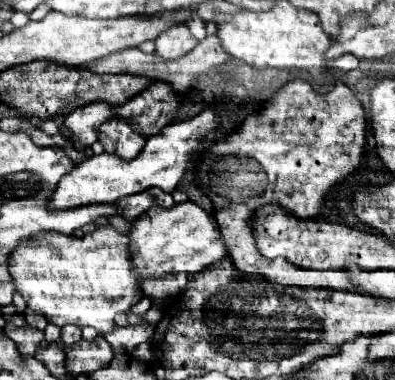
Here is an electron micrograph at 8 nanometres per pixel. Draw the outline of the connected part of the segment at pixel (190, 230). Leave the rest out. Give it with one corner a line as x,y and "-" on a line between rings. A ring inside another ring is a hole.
185,201
171,209
151,207
149,211
145,211
131,231
131,255
135,271
139,271
143,279
179,271
193,275
221,263
223,257
227,257
227,243
215,217
207,213
201,205

